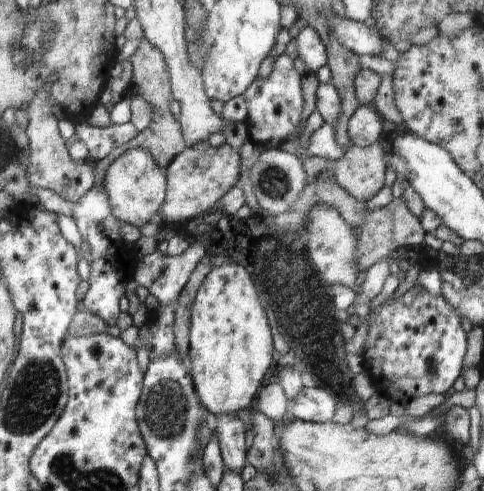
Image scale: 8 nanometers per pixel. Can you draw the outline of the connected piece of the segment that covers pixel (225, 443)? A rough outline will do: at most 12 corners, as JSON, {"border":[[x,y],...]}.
{"border":[[214,415],[224,466],[240,473],[246,464],[244,423]]}

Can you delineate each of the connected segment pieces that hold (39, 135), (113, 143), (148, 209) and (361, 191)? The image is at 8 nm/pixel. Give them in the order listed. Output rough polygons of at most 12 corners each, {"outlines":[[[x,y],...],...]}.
{"outlines":[[[47,87],[27,106],[30,186],[78,202],[94,186],[70,160]],[[130,121],[120,126],[75,126],[88,159],[102,160],[138,133]],[[142,147],[108,166],[115,217],[138,228],[156,220],[165,173]],[[384,141],[348,146],[333,178],[356,200],[384,187]]]}

